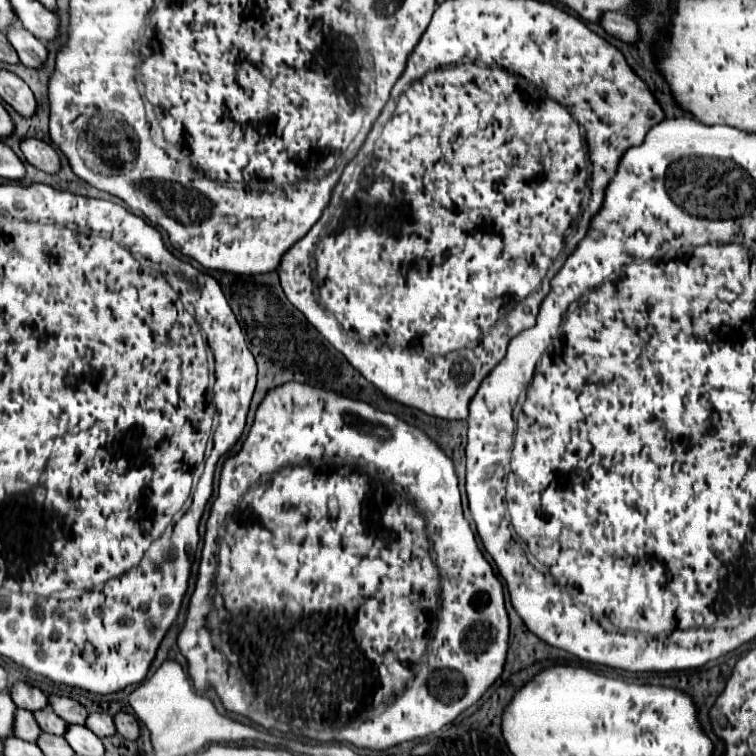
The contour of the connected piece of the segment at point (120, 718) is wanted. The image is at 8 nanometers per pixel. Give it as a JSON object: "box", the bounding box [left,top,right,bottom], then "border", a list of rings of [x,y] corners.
{"box":[113,712,139,740],"border":[[[117,712],[113,716],[113,722],[115,722],[117,734],[121,734],[123,738],[127,738],[127,740],[137,740],[139,738],[139,724],[137,724],[135,716],[125,714],[125,712]]]}

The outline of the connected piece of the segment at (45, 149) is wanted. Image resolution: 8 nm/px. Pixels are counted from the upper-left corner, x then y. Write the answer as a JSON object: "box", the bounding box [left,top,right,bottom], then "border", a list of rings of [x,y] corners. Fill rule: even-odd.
{"box":[19,138,59,174],"border":[[[23,138],[19,148],[21,148],[23,156],[27,158],[27,162],[33,164],[35,168],[49,172],[49,174],[59,170],[59,156],[57,156],[55,148],[49,146],[47,142],[41,142],[37,138]]]}

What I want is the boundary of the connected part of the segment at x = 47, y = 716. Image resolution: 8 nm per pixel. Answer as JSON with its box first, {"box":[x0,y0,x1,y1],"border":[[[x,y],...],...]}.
{"box":[33,708,67,736],"border":[[[51,708],[37,710],[37,712],[33,712],[33,716],[35,716],[35,722],[39,722],[39,728],[43,732],[51,732],[51,734],[57,734],[57,736],[65,734],[67,722],[63,722]]]}

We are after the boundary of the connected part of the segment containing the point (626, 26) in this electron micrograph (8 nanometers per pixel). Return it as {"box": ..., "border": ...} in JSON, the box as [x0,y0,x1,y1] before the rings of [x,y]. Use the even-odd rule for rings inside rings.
{"box":[599,12,637,42],"border":[[[603,12],[599,24],[607,34],[611,34],[623,42],[635,42],[637,40],[637,26],[627,14]]]}

